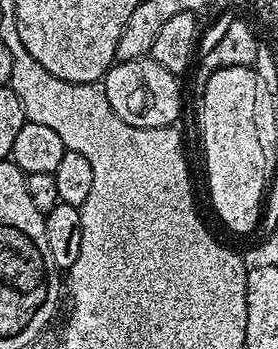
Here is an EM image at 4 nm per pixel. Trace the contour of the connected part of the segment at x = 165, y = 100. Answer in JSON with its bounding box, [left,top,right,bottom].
[102,57,181,129]

